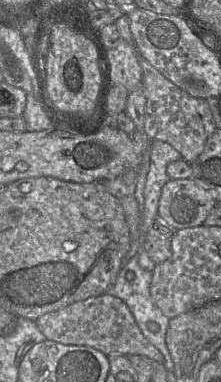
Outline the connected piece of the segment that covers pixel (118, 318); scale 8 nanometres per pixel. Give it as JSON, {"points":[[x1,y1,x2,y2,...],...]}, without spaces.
{"points":[[110,294,90,297,60,310,46,313,35,320,46,339,65,345,90,346,106,355,143,355,156,362,164,362,161,352,142,334,128,306]]}

